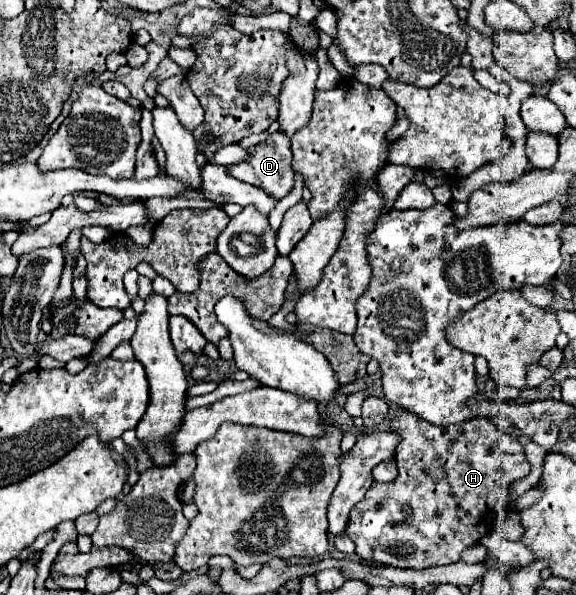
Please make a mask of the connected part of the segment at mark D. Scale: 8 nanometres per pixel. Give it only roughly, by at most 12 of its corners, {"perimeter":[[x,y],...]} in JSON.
{"perimeter":[[283,132],[249,148],[229,172],[275,200],[295,186]]}

